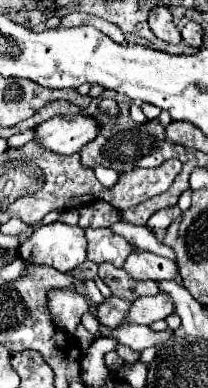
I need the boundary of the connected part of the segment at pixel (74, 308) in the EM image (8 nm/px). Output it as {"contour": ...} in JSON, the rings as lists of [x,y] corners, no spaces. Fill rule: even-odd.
{"contour":[[[52,292],[50,294],[50,312],[52,312],[52,320],[54,324],[68,332],[74,334],[80,318],[90,312],[88,302],[84,300],[84,296],[74,294],[74,292]]]}

